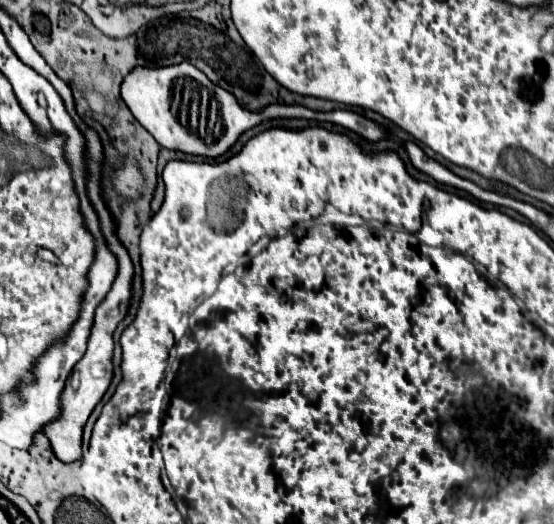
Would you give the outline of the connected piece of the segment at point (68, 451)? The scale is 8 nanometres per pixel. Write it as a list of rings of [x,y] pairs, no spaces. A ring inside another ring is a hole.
[[[116,276],[110,292],[106,294],[106,300],[102,300],[102,304],[94,312],[96,318],[94,318],[94,328],[90,332],[90,340],[88,340],[88,354],[84,354],[84,358],[74,368],[78,372],[78,376],[80,376],[80,388],[78,390],[72,390],[68,386],[66,392],[62,392],[62,396],[60,396],[62,412],[60,412],[58,420],[54,420],[54,422],[46,424],[46,428],[42,428],[42,432],[50,440],[52,452],[62,462],[74,462],[74,460],[80,460],[82,458],[82,430],[84,430],[84,424],[86,424],[88,416],[92,414],[94,406],[102,400],[102,396],[104,396],[104,392],[106,392],[106,388],[108,388],[108,384],[112,380],[112,362],[110,362],[112,350],[114,350],[112,332],[114,332],[116,324],[126,316],[128,298],[130,298],[130,290],[118,290],[118,276]],[[112,308],[120,308],[120,316],[106,318],[104,312],[106,310],[112,310]]]

